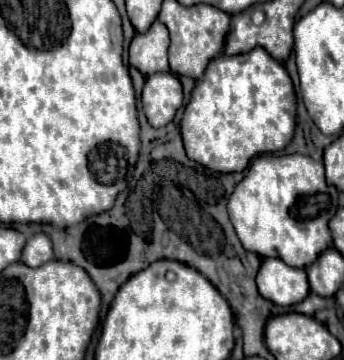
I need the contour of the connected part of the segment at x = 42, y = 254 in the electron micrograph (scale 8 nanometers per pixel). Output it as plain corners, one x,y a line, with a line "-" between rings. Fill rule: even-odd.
37,233
27,239
23,255
21,255
21,261
25,265
39,267
51,259
53,259
53,247
51,247
51,239
45,233

